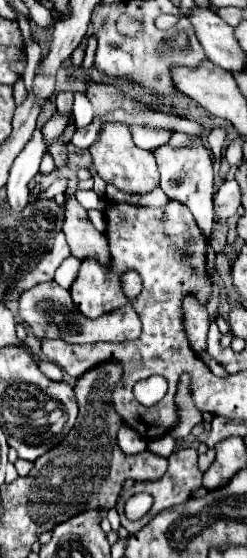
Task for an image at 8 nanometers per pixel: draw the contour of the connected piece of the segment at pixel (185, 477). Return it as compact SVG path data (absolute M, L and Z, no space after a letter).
M188 448L188 450L178 450L178 452L170 454L170 456L168 456L168 470L166 470L166 474L164 474L162 478L158 478L158 480L154 480L154 482L148 482L148 480L146 480L146 482L134 482L134 486L130 488L130 494L148 492L148 494L154 496L154 506L152 506L152 510L150 510L144 518L140 518L140 520L136 520L136 522L132 522L132 520L126 518L126 514L124 514L124 502L126 502L126 498L128 498L128 490L122 490L122 492L120 492L120 500L118 500L118 504L116 504L116 510L118 510L118 514L120 514L122 526L124 526L130 534L142 530L158 512L186 502L186 500L192 496L192 492L198 490L200 486L202 486L202 472L198 470L198 454L196 454L196 450L194 450L194 448Z

